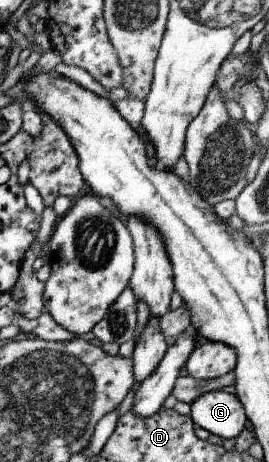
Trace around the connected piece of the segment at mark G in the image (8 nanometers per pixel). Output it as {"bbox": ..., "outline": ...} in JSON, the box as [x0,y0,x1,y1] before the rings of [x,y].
{"bbox":[190,390,248,445],"outline":[[[213,390],[190,403],[195,427],[222,437],[230,445],[245,428],[248,417],[244,405],[233,390]]]}

